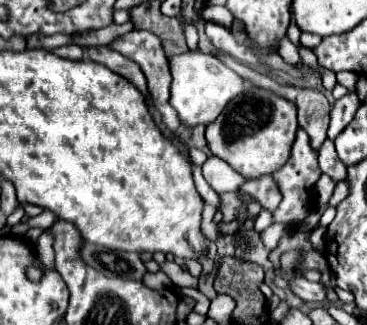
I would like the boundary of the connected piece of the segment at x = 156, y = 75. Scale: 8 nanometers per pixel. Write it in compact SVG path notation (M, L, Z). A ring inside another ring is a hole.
M132 30L110 44L114 50L122 52L126 58L140 64L146 80L148 90L152 94L154 106L160 110L164 124L174 132L180 126L176 110L170 106L170 72L168 72L168 58L164 56L162 42L156 34L144 30Z

